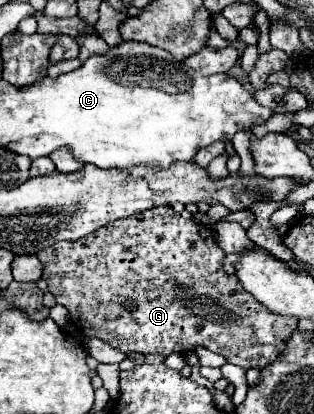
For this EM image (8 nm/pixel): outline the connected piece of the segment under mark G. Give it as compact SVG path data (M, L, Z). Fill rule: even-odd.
M154 207L150 211L142 211L138 215L130 215L126 219L108 223L104 227L100 227L98 231L74 241L74 243L54 243L52 247L46 247L38 253L38 259L44 265L44 275L42 279L48 283L50 293L56 297L56 303L64 305L70 311L70 319L74 325L78 325L78 329L86 335L86 337L98 337L106 343L110 343L112 347L124 351L124 353L162 353L162 355L170 355L170 353L186 353L192 351L198 345L204 345L206 349L210 349L212 353L218 353L222 357L228 359L228 363L238 365L242 369L264 369L266 365L270 365L284 349L284 339L288 335L292 335L294 331L294 323L298 323L298 319L294 317L284 317L284 315L276 315L272 313L268 307L264 307L260 301L256 301L238 281L236 275L226 275L222 271L222 261L224 261L224 251L216 245L214 241L214 233L210 227L196 223L194 219L182 219L172 207ZM124 301L132 301L136 303L134 311L128 311L124 307Z

